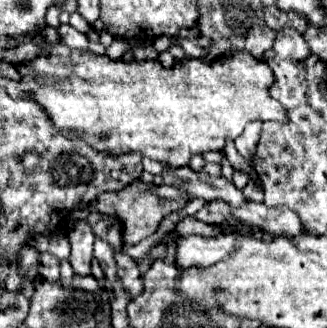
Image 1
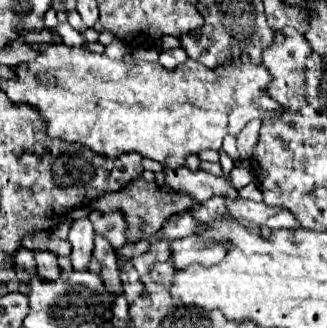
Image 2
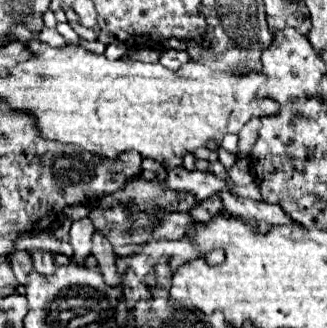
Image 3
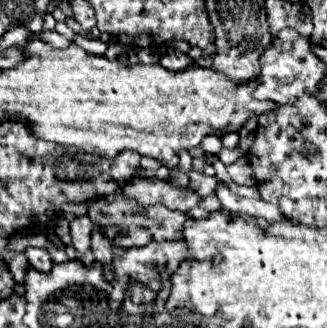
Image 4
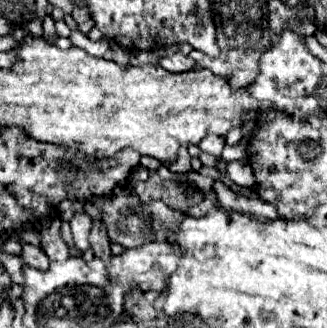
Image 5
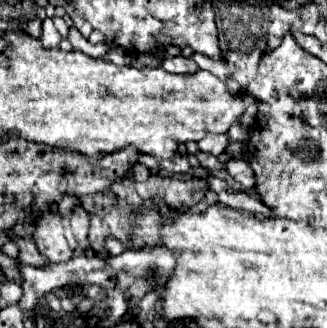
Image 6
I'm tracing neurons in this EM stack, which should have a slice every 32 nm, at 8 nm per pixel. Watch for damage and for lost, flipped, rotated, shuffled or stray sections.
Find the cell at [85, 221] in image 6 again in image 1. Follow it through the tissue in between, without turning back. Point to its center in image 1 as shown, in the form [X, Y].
[82, 238]

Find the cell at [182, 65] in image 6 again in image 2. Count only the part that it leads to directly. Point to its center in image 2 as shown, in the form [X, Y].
[169, 59]

